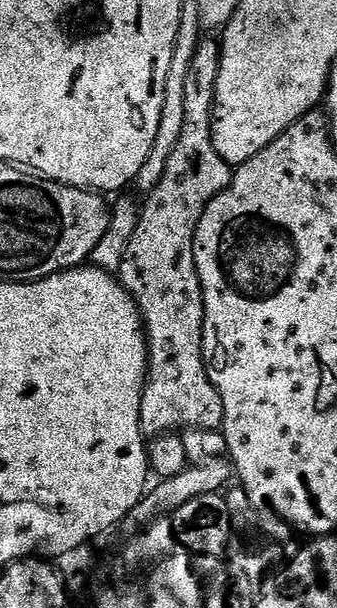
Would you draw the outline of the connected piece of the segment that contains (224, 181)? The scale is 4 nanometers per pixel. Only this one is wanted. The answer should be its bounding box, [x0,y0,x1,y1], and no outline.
[117,38,231,436]

